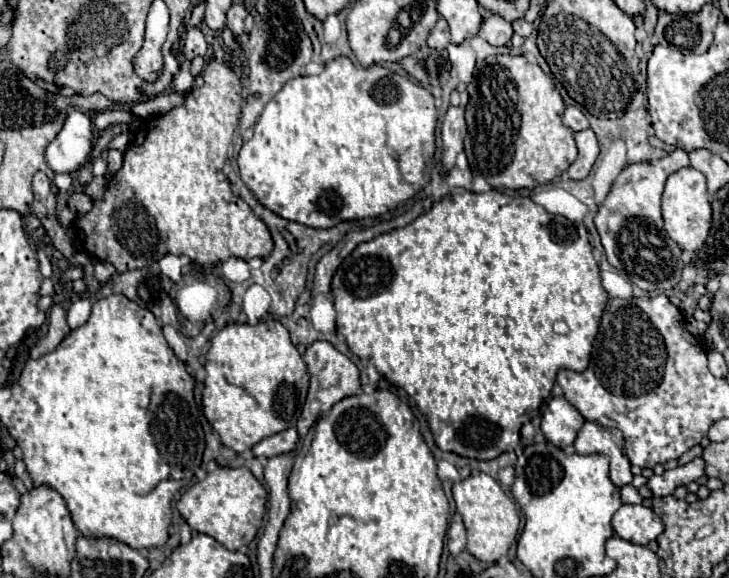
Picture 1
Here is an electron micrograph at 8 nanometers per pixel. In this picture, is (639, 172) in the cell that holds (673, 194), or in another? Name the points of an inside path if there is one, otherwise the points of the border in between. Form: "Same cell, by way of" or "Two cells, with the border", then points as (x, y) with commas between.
Two cells, with the border (683, 250), (680, 249), (680, 246), (664, 229), (661, 206), (666, 179), (678, 169), (690, 166)

